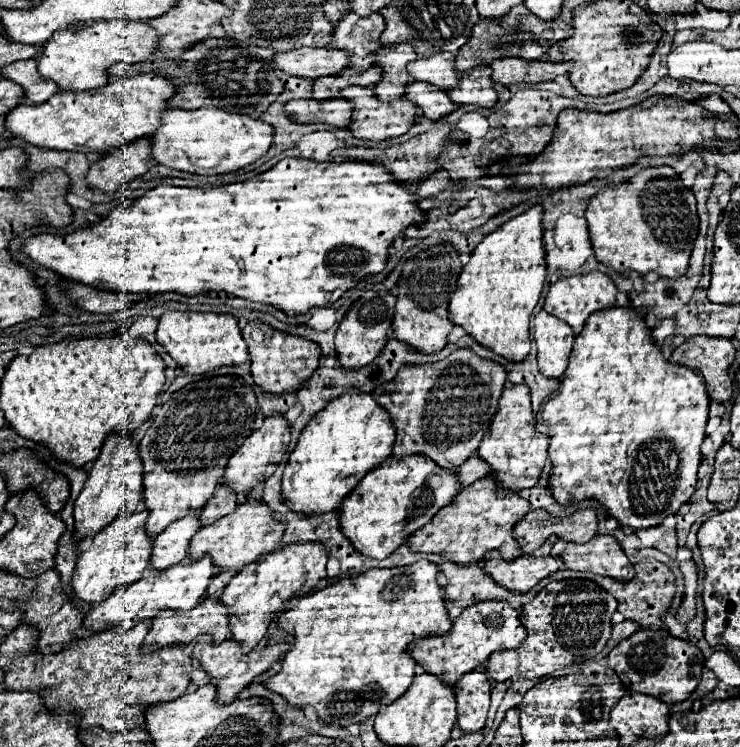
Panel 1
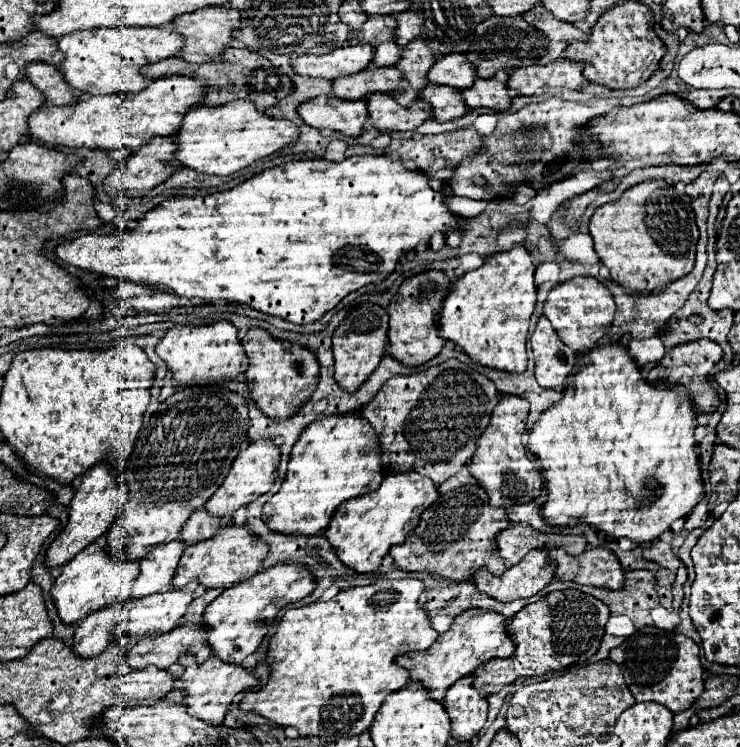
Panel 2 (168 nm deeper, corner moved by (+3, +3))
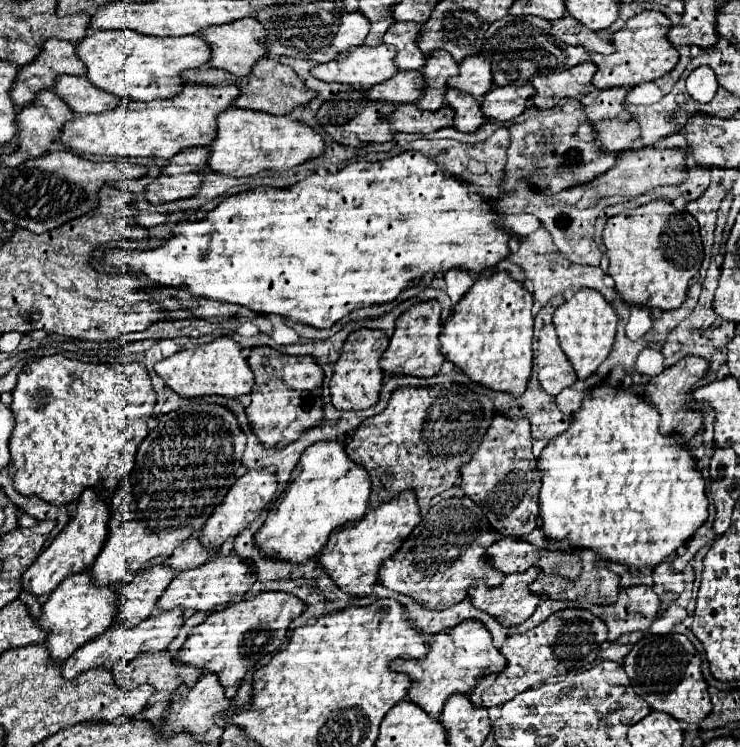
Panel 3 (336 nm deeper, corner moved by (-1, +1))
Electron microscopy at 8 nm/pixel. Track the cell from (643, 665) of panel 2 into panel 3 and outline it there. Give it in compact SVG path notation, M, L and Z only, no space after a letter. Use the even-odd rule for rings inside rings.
M645 635L625 657L623 669L637 695L641 695L653 711L663 711L685 723L701 723L711 713L707 683L701 675L701 657L685 635Z

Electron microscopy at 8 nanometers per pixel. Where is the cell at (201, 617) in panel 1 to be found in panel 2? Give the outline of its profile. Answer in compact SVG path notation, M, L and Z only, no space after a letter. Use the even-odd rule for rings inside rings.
M185 623L167 633L155 637L143 637L127 653L127 663L133 669L155 665L159 669L171 667L183 653L193 653L197 661L205 661L211 655L207 643L209 627L201 623Z

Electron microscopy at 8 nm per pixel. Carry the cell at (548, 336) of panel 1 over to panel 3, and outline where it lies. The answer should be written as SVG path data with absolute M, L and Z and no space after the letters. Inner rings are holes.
M553 325L541 329L535 347L535 361L539 365L539 383L547 395L557 397L565 387L571 387L577 381L573 367L569 367L569 359L565 359L565 353L559 347Z

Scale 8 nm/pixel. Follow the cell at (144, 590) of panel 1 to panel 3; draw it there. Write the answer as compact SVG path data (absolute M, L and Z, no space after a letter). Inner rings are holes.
M177 607L177 611L163 611L157 617L145 619L143 623L139 623L133 629L123 629L123 627L113 627L111 625L103 635L99 635L91 643L85 643L85 647L77 649L63 663L61 675L63 675L63 679L75 679L83 671L109 665L109 661L131 661L137 655L151 655L151 653L165 651L169 647L169 643L179 635L181 625L183 625L183 611L181 611L181 607Z

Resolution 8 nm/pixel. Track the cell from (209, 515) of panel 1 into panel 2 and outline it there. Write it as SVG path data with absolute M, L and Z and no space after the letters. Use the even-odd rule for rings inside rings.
M201 507L191 513L191 517L187 519L187 523L179 533L179 539L183 539L187 545L203 541L205 537L213 537L219 525L221 525L221 517L213 517L205 507Z

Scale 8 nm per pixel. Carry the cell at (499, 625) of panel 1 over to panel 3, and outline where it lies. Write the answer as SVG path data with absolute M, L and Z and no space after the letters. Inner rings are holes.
M467 619L453 629L445 629L443 633L433 635L427 647L429 651L423 659L397 659L393 663L397 665L397 671L407 673L411 679L409 701L421 705L421 709L435 719L441 715L443 703L453 693L469 695L479 679L491 673L501 673L507 665L501 651L493 647L491 633L483 627L483 623L477 623L473 619Z

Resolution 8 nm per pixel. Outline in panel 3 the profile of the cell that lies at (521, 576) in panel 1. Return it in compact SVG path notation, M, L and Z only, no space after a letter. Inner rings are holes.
M525 571L521 575L507 575L505 581L495 587L471 587L467 591L473 607L485 611L505 627L523 623L533 615L541 599L529 595L529 585L539 577L539 571Z

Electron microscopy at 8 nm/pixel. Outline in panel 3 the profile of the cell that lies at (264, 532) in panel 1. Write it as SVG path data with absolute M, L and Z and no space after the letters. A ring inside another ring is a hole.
M233 553L225 557L217 555L213 561L205 563L205 567L195 567L193 571L181 571L171 581L163 597L157 601L157 607L161 611L171 611L175 607L183 607L185 611L191 609L191 611L207 611L207 613L221 611L233 603L239 603L255 581L257 579L253 579L253 571L249 563L241 563L241 559L237 559L237 555Z

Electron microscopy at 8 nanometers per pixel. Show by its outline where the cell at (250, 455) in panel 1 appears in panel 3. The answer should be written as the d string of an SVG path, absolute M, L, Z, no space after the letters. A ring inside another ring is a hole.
M249 471L249 473L245 473L229 489L229 495L223 499L221 505L215 507L213 515L207 519L205 527L199 531L199 543L209 551L217 551L227 539L237 537L245 527L249 527L249 523L253 523L259 517L259 513L263 509L267 509L275 491L277 491L277 477L273 473L269 473L269 471Z

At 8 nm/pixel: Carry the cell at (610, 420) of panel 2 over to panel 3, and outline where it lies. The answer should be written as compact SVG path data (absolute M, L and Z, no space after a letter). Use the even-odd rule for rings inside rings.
M607 383L591 389L581 409L573 415L569 431L551 439L537 461L541 473L539 517L543 535L547 539L565 541L575 549L591 549L601 559L635 569L657 567L673 557L707 521L709 507L705 481L681 441L681 435L669 437L659 433L657 409L631 389L609 387Z

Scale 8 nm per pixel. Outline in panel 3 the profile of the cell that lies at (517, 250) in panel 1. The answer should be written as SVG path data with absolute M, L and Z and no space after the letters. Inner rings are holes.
M507 271L489 279L479 279L455 305L451 317L439 335L441 353L461 369L473 383L493 391L505 391L513 397L523 395L533 365L533 295L513 281Z

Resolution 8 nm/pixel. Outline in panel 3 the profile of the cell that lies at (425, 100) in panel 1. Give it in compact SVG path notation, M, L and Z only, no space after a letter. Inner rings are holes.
M457 89L447 91L447 105L455 111L455 129L463 133L475 133L483 123L485 117L481 113L481 103L473 95L465 95Z

